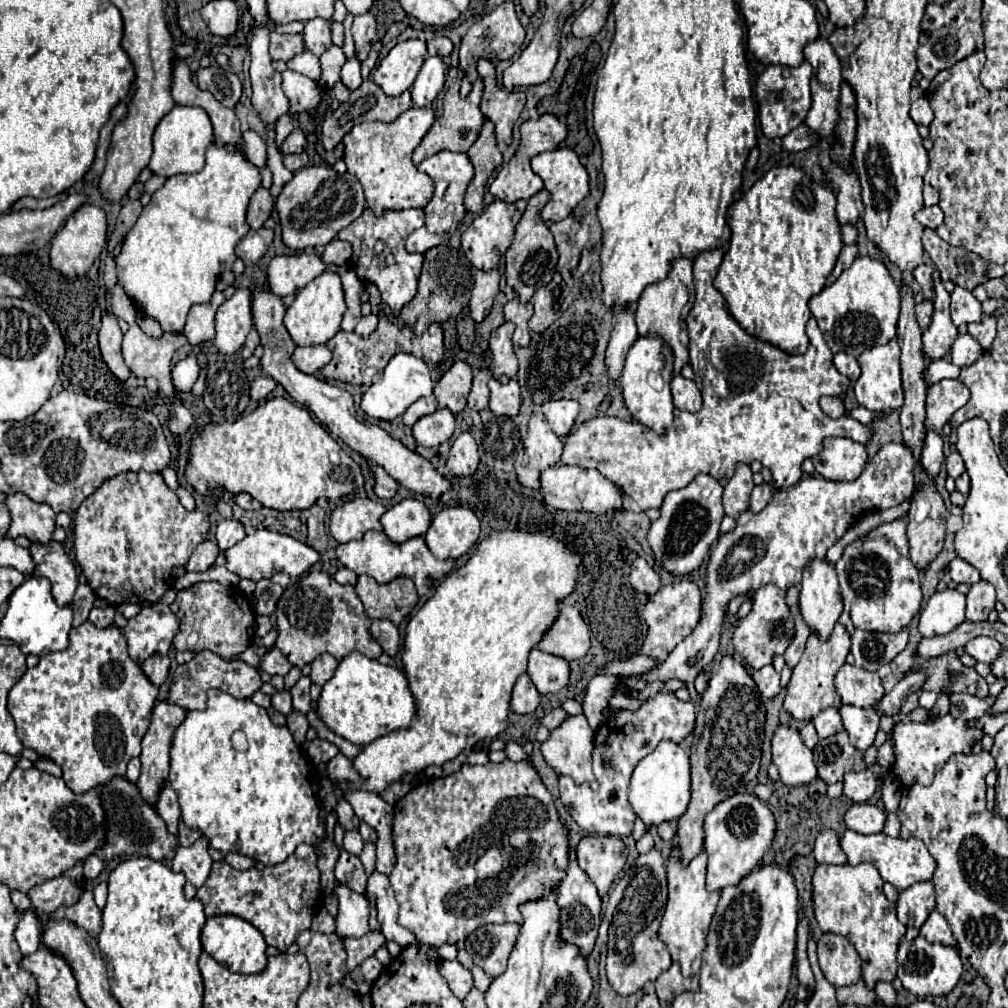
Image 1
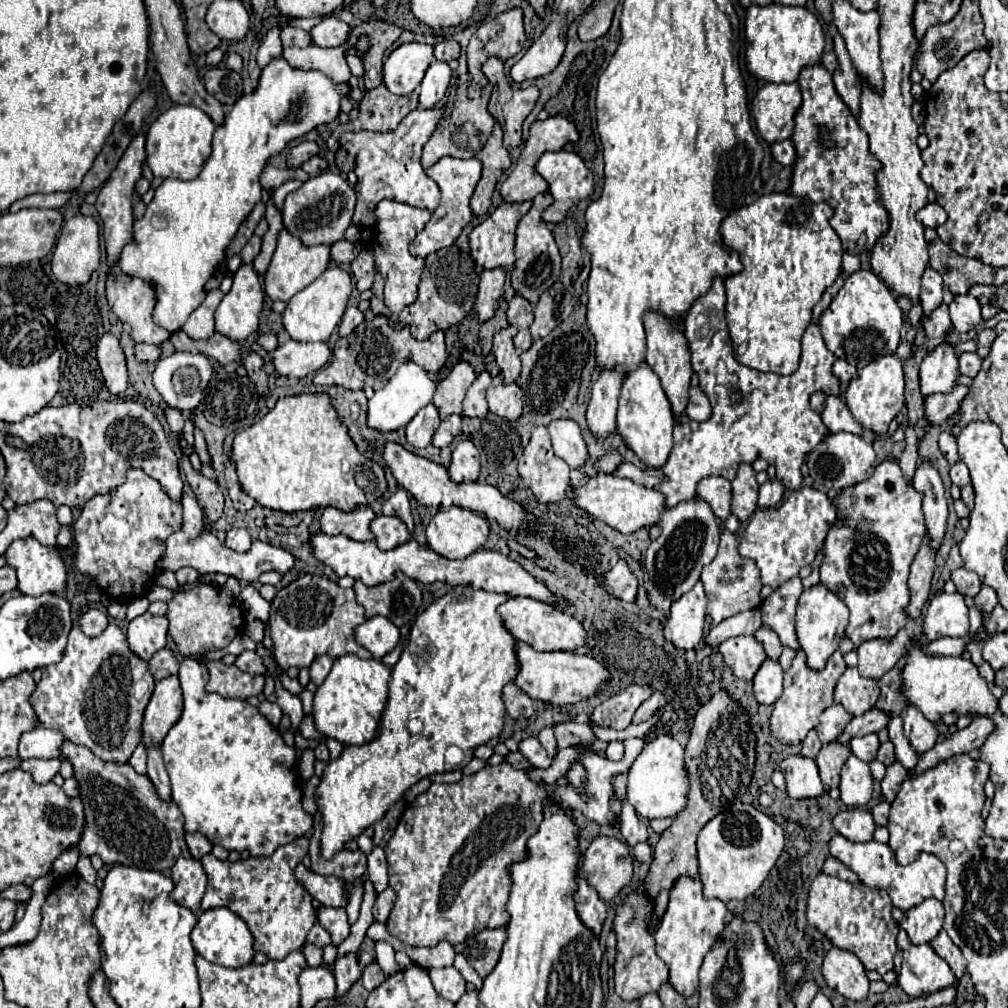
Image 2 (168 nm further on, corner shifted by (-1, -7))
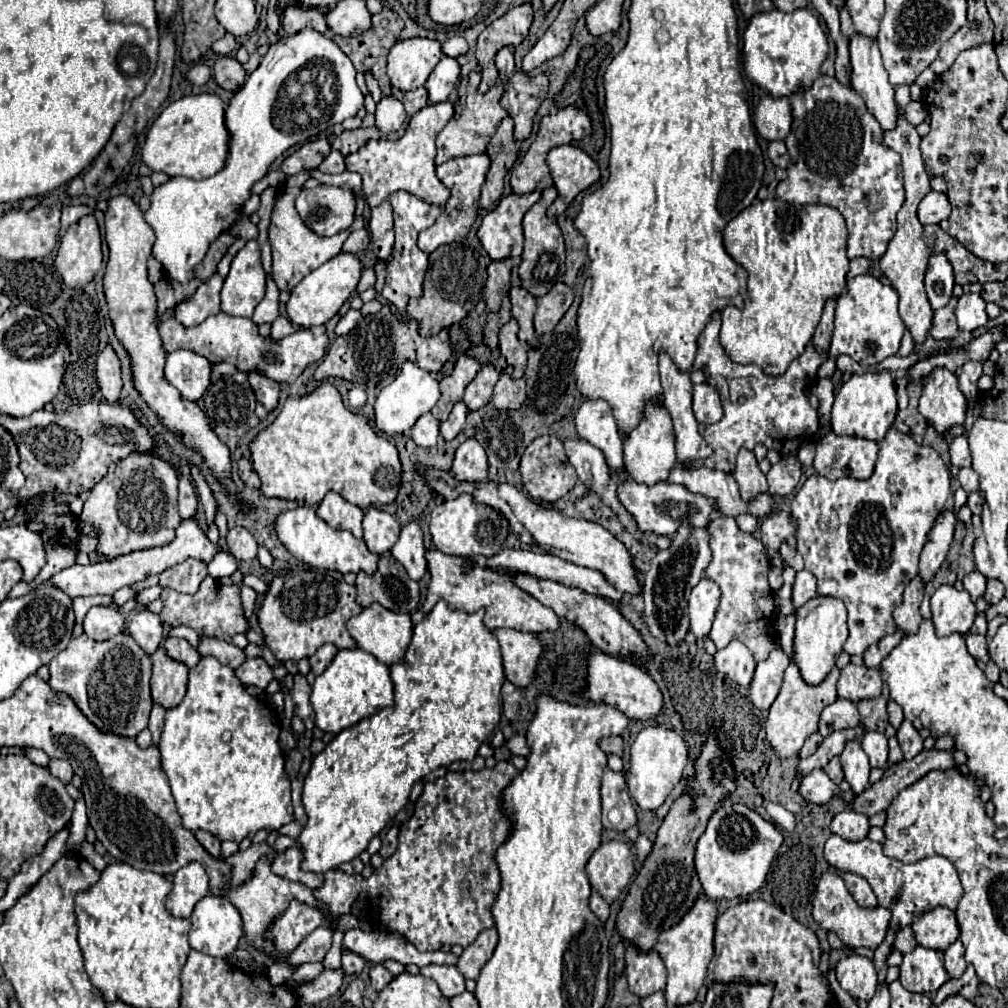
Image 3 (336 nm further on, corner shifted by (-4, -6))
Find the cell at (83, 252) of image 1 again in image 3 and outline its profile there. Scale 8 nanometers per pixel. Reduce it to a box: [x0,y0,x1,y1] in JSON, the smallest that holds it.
[54,214,102,288]

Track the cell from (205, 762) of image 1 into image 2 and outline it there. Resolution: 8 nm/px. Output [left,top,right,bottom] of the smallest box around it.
[161,657,313,855]

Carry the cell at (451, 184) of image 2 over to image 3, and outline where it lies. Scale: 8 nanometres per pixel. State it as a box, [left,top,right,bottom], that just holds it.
[418,154,490,254]

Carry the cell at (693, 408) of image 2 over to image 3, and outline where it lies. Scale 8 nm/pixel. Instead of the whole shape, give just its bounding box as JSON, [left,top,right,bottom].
[694,384,722,424]

